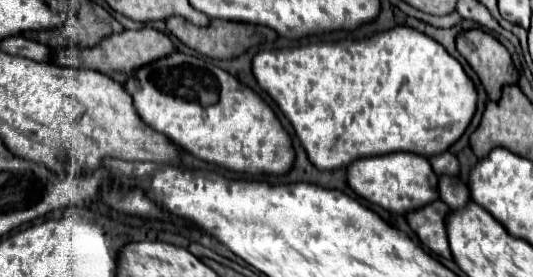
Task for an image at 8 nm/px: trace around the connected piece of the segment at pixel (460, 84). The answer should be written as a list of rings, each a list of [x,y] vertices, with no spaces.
[[[393,27],[363,39],[311,43],[275,51],[261,51],[251,63],[257,85],[269,93],[295,129],[297,139],[317,169],[341,169],[351,161],[393,151],[411,151],[431,157],[453,145],[467,129],[477,91],[461,63],[441,43],[411,27]]]

